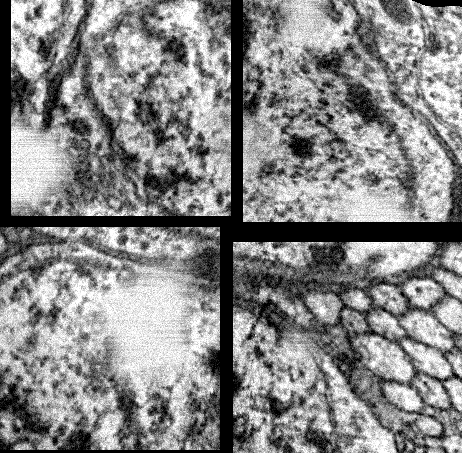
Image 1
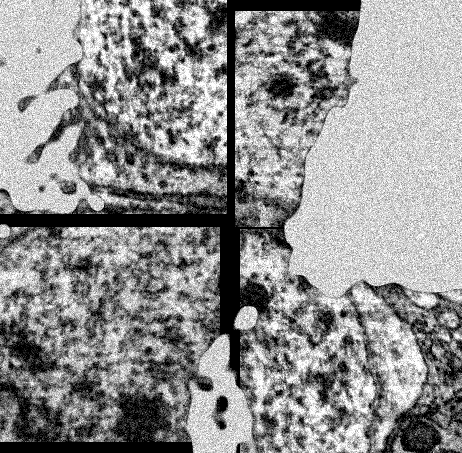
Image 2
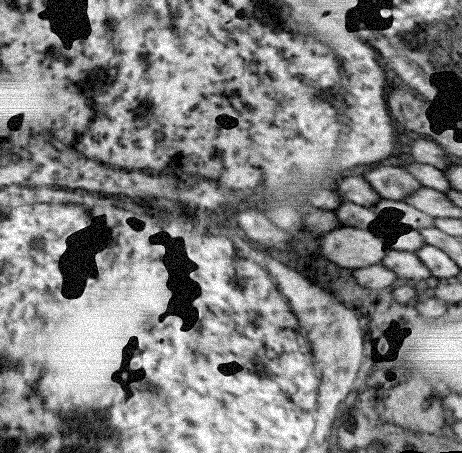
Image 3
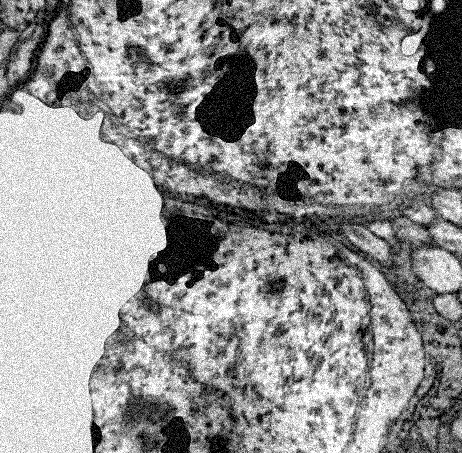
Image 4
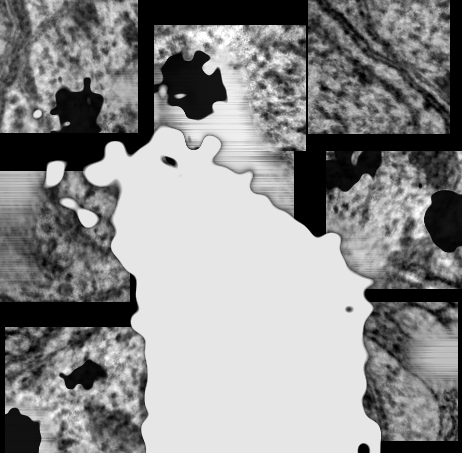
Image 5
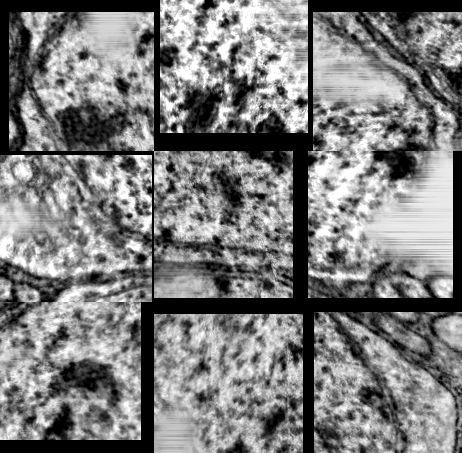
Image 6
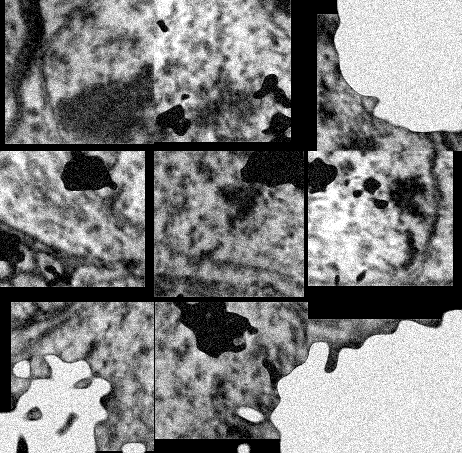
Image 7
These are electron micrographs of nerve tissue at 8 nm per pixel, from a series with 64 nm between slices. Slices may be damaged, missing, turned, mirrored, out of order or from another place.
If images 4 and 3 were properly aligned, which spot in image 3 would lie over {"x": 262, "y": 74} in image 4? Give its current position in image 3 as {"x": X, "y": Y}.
{"x": 166, "y": 76}

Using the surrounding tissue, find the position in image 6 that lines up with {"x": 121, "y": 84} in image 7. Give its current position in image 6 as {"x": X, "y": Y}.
{"x": 103, "y": 101}

